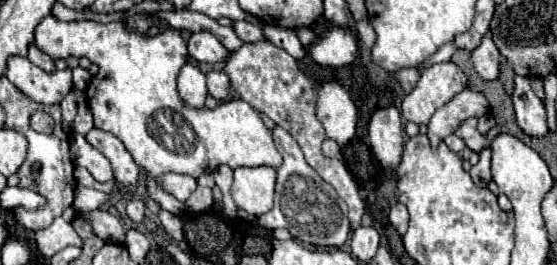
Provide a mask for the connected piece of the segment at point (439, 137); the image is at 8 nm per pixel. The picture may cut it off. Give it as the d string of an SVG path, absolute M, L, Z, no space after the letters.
M464 89L450 103L442 105L428 123L428 139L432 149L436 149L448 135L452 135L462 121L470 117L482 117L488 113L488 103L482 93Z

